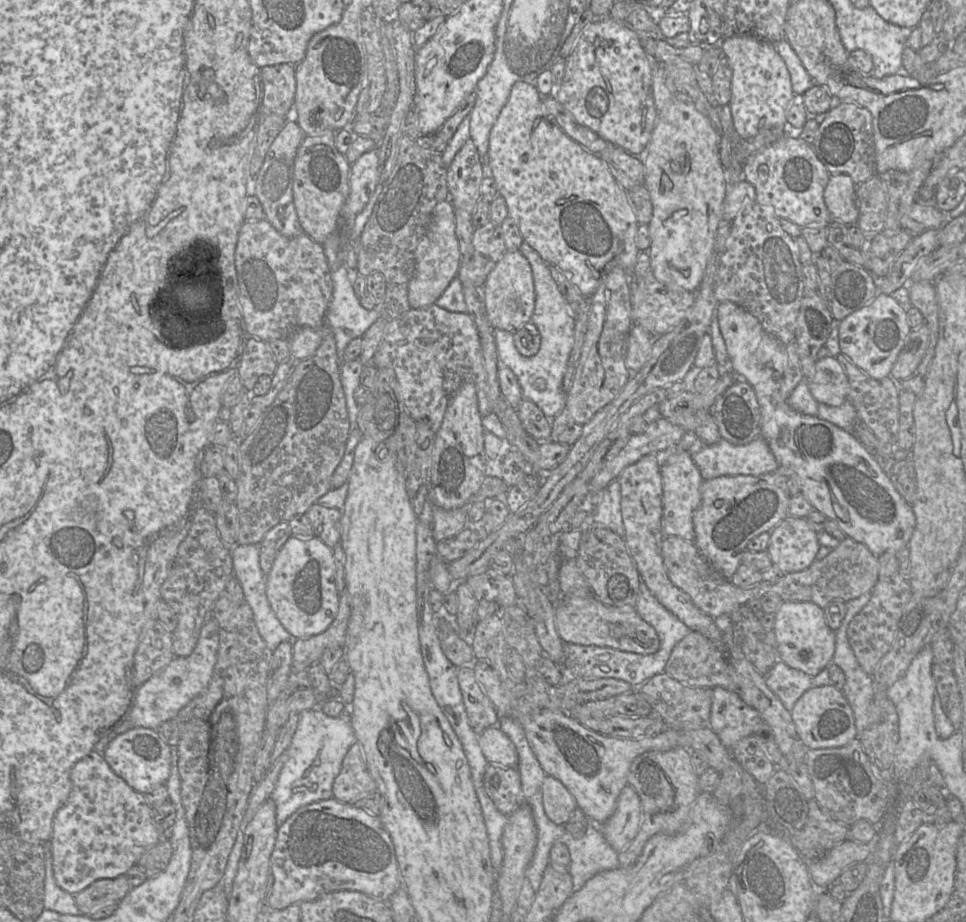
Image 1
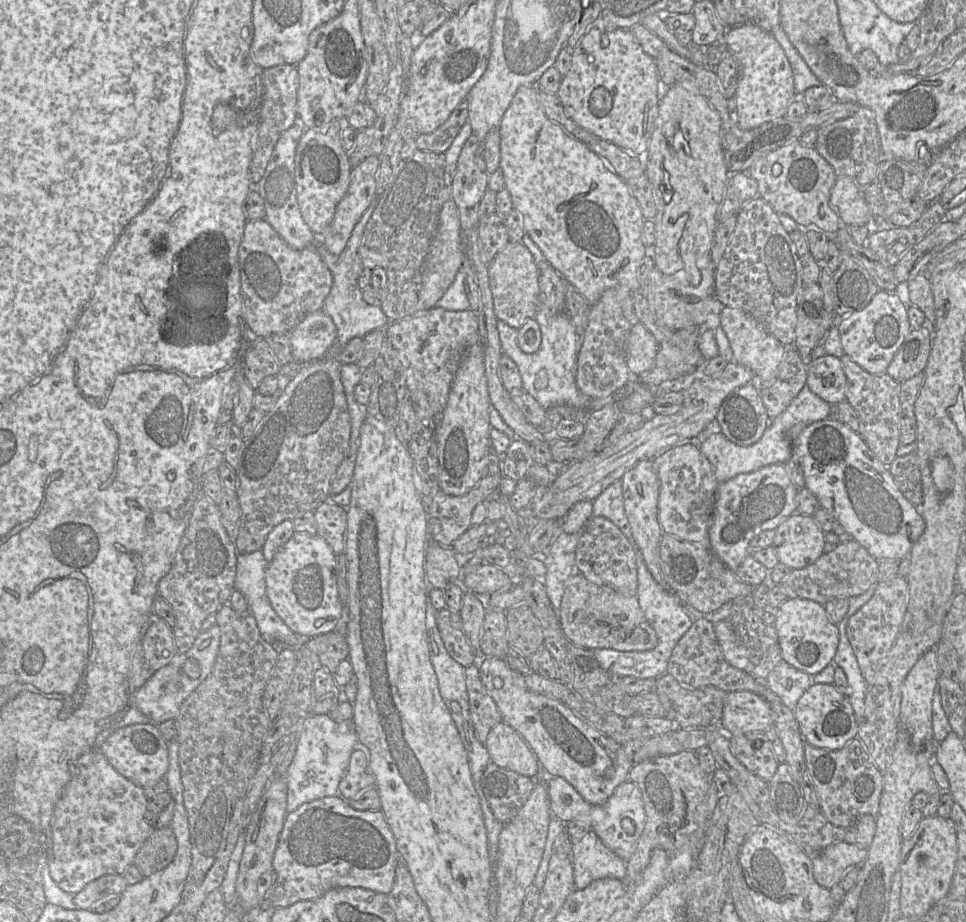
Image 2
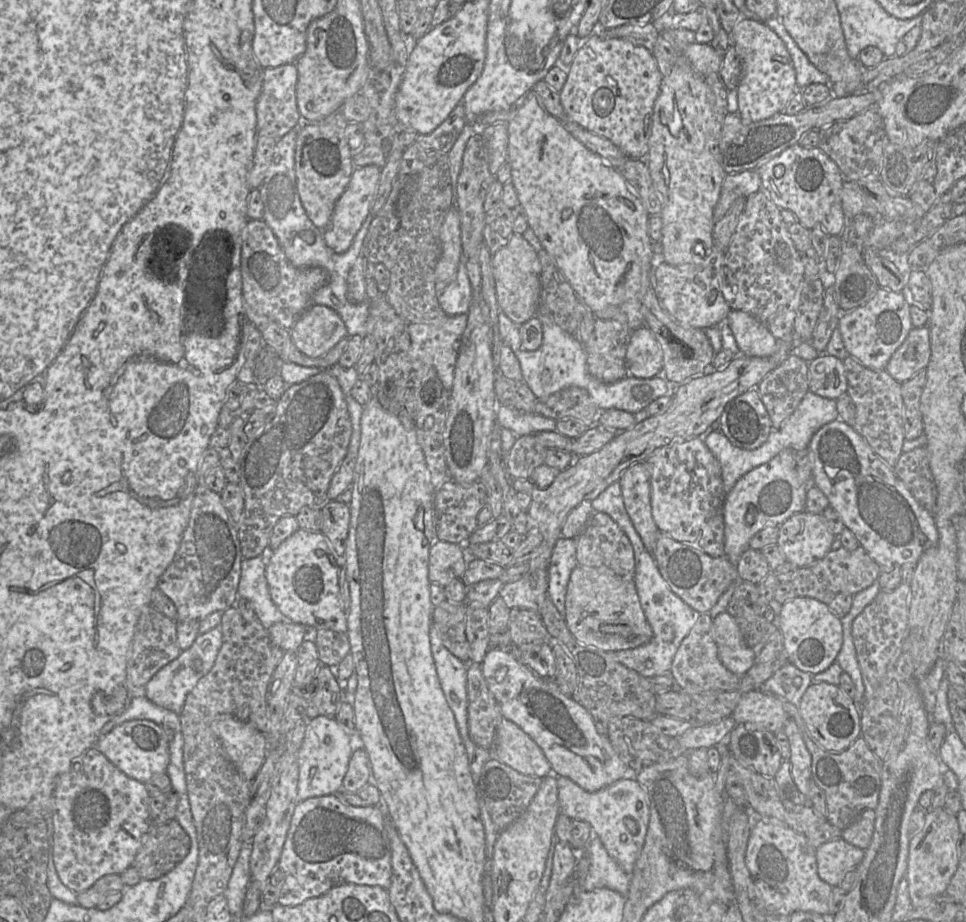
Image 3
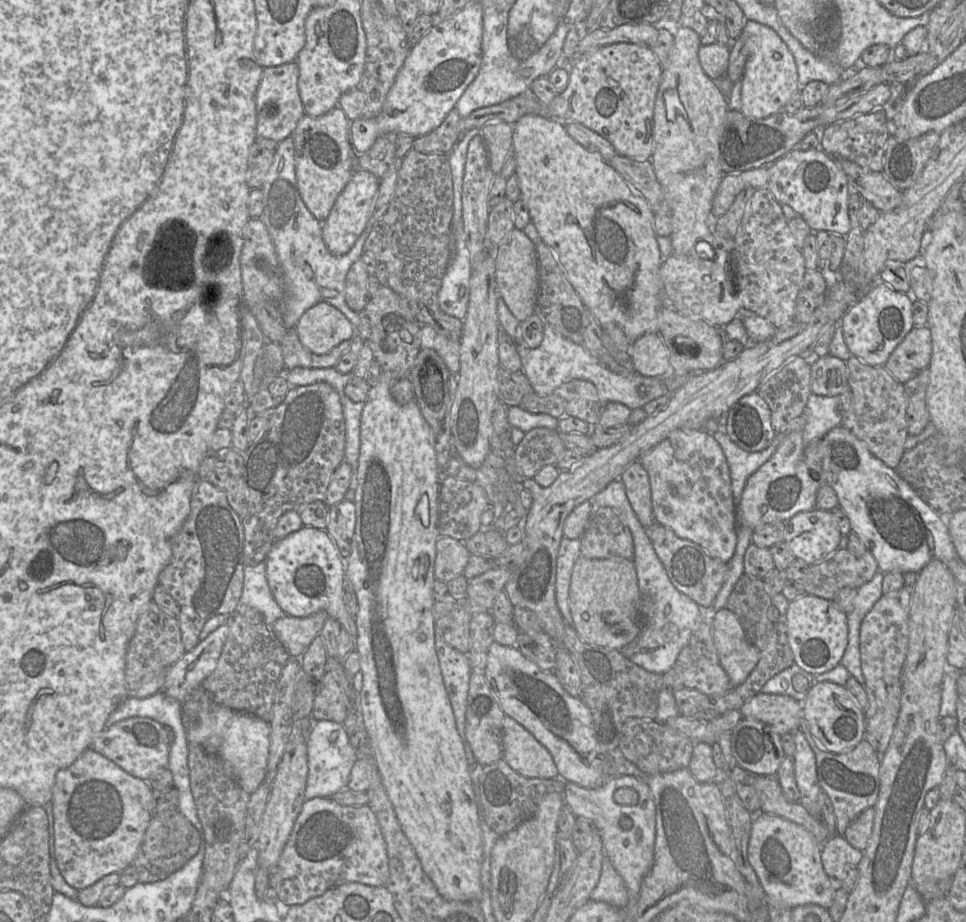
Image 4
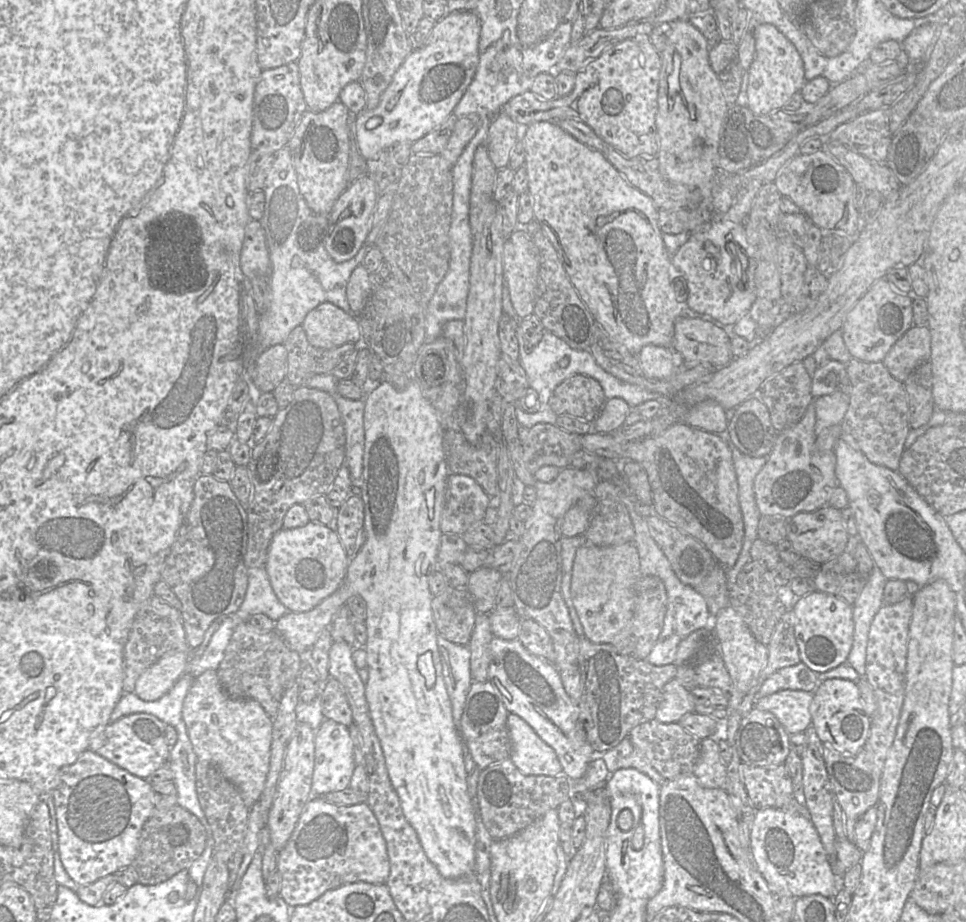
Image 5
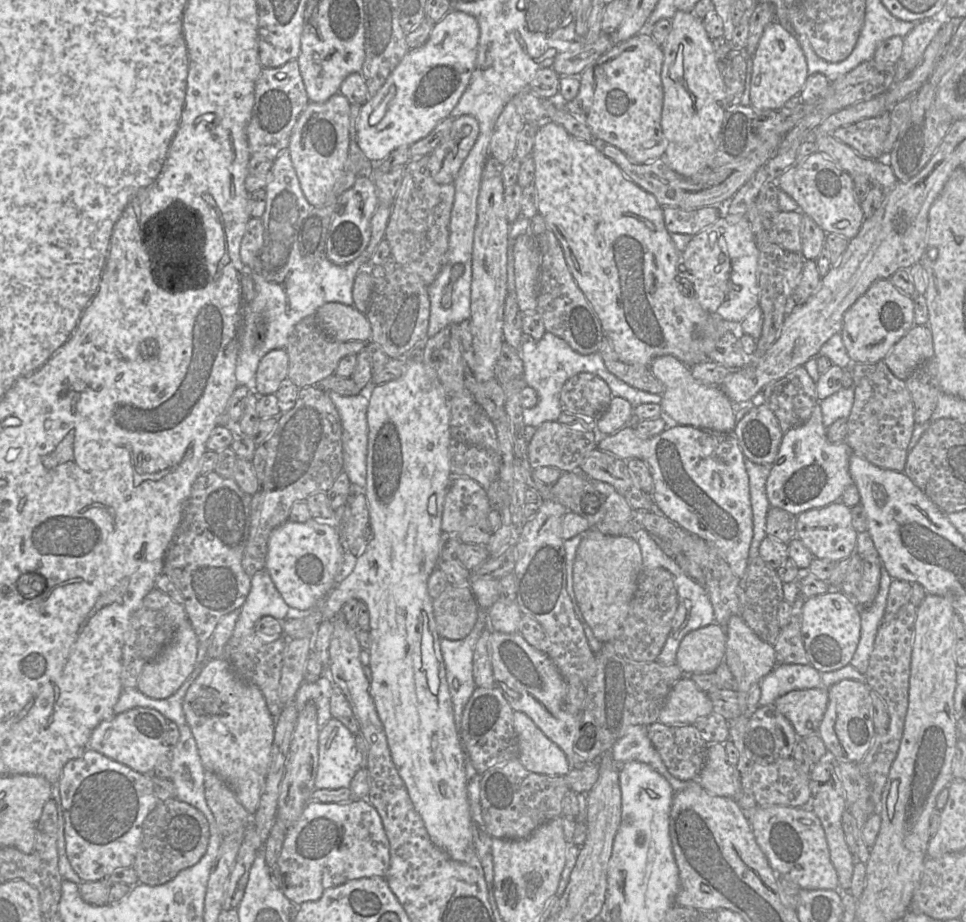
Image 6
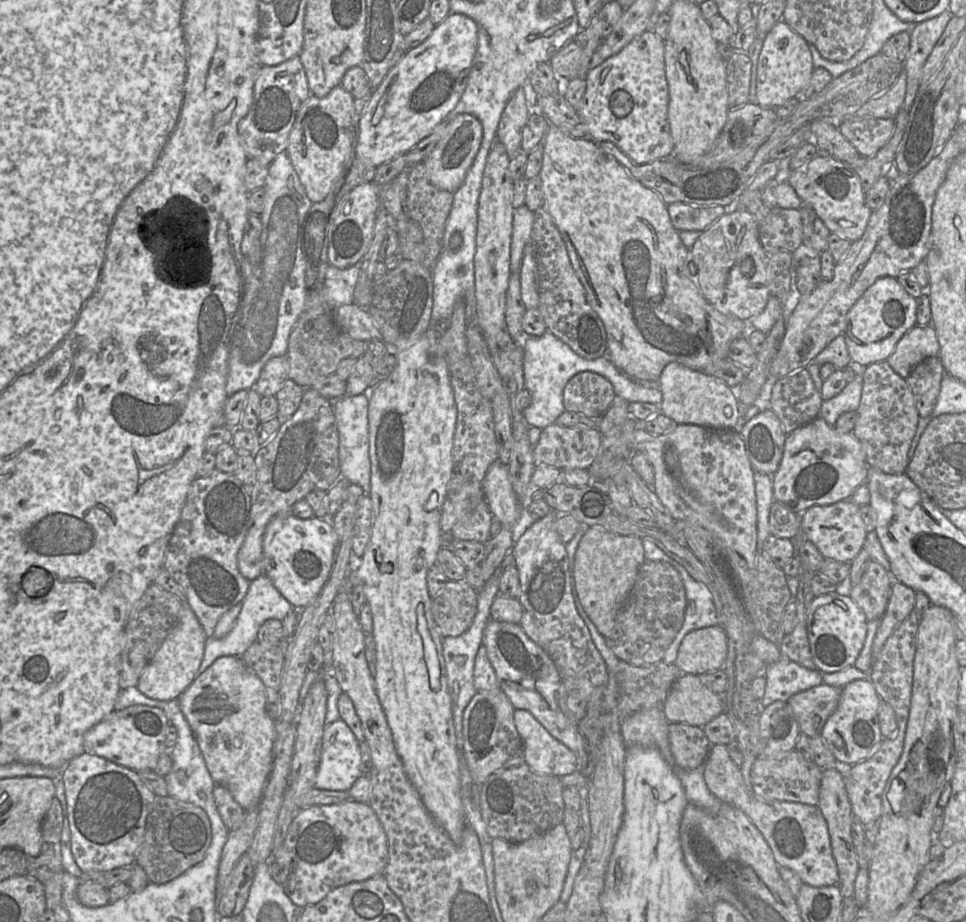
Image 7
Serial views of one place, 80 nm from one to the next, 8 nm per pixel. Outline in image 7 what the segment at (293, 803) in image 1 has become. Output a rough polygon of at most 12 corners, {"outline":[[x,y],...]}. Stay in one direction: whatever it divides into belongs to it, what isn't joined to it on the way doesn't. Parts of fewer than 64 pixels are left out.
{"outline":[[341,719],[323,731],[315,788],[348,791],[359,741]]}

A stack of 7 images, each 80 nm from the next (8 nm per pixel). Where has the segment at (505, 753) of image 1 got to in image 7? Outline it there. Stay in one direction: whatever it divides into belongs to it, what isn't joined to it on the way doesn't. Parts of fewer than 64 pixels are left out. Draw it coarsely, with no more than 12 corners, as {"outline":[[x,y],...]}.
{"outline":[[530,712],[514,722],[532,772],[562,777],[579,770],[576,754]]}

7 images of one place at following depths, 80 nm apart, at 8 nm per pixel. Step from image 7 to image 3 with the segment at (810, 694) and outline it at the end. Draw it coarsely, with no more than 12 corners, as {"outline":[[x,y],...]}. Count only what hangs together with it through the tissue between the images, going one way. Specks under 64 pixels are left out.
{"outline":[[752,690],[741,697],[731,716],[771,732],[789,718],[783,701]]}

